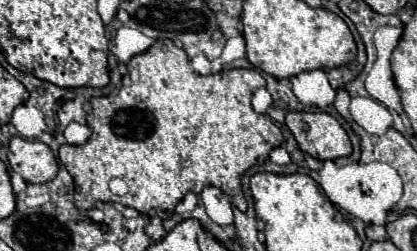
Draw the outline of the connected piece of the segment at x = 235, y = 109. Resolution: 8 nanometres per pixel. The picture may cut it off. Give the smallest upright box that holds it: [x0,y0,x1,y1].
[60,40,284,220]

